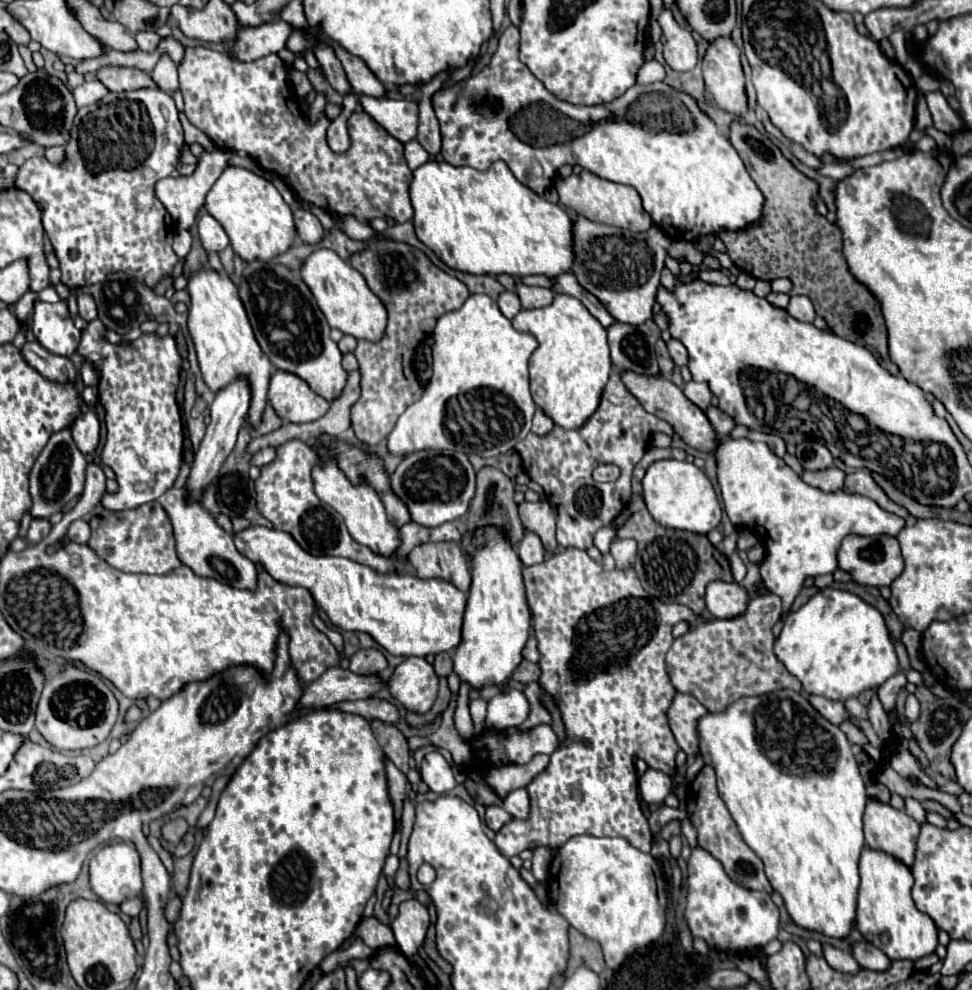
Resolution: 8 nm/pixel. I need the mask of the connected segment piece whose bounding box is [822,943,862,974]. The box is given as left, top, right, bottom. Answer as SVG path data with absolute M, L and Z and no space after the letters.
M822 943L822 950L827 963L842 973L857 973L862 967L850 953L843 952L830 944Z

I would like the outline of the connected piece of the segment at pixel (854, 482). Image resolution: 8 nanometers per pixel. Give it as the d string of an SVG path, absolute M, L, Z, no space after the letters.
M870 471L850 473L850 475L846 477L844 489L846 489L848 493L858 493L858 495L870 497L870 499L876 501L884 511L890 511L890 513L900 515L900 517L906 517L906 515L908 515L908 511L906 511L904 507L900 507L898 503L894 503L894 501L882 491L882 487L878 487L878 483L872 479Z

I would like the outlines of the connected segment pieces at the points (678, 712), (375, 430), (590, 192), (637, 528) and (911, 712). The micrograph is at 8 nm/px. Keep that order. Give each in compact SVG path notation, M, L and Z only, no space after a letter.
M676 693L670 707L668 707L668 723L676 737L678 747L688 755L692 761L698 753L698 733L696 733L696 721L706 715L706 707L702 707L694 695Z
M378 237L360 253L350 255L350 265L362 273L370 291L382 299L388 313L386 335L378 343L358 339L354 355L360 371L360 399L350 409L356 439L374 447L390 435L402 411L422 397L422 385L414 369L416 347L432 335L434 323L448 311L458 309L470 295L466 285L438 269L424 251L386 237Z
M582 171L580 175L560 179L556 183L556 189L560 195L560 203L564 207L570 207L572 211L576 211L578 215L584 215L590 221L616 225L616 227L630 229L630 231L648 231L652 225L652 219L644 211L642 199L634 187L612 183L608 179L602 179L594 173L590 173L590 171Z
M646 509L630 515L630 519L620 527L618 537L632 537L638 541L638 557L634 563L634 571L638 573L642 587L662 603L682 603L688 605L696 615L700 615L706 607L706 585L716 579L734 581L728 559L704 535L662 527L660 523L654 523L652 515Z
M910 695L908 701L906 701L906 719L908 719L908 723L916 721L918 713L920 713L920 703L918 703L918 699L914 695Z

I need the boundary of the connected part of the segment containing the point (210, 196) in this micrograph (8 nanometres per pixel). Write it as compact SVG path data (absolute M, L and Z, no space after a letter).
M228 165L222 171L206 193L204 209L224 227L234 253L244 261L270 261L272 257L282 255L296 237L292 211L278 189L268 179L244 167Z

